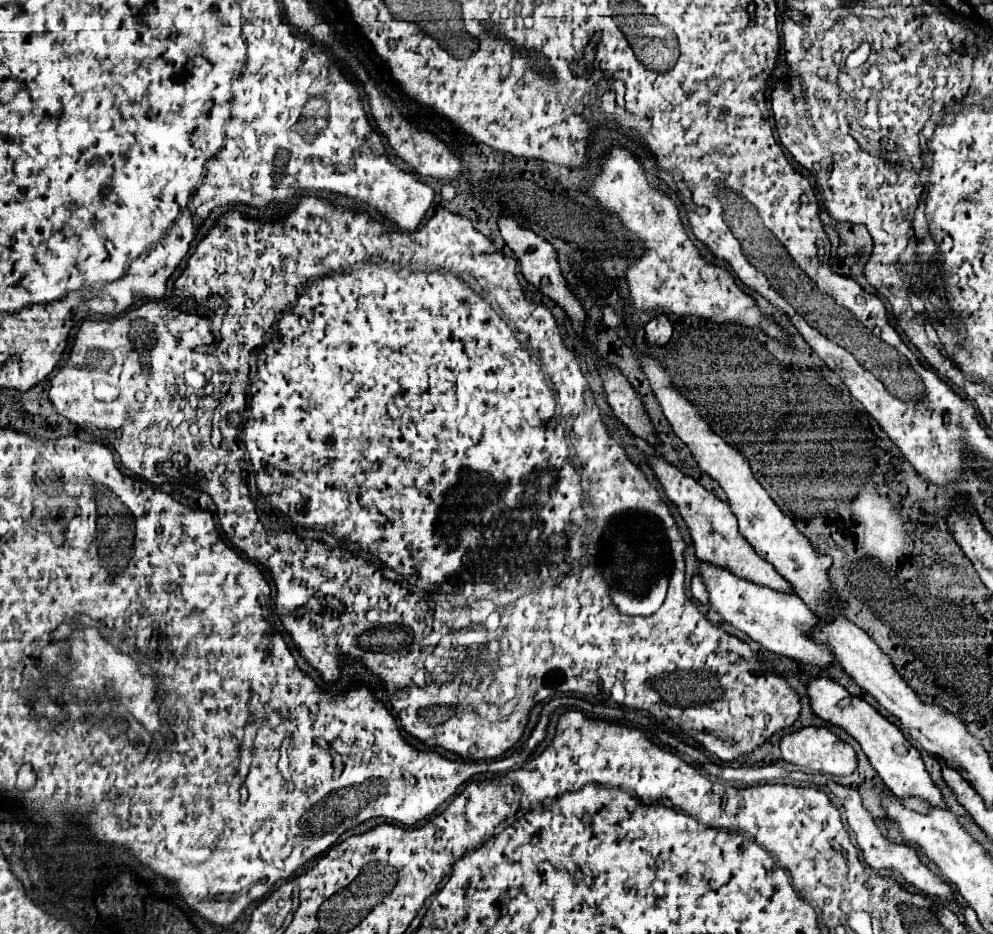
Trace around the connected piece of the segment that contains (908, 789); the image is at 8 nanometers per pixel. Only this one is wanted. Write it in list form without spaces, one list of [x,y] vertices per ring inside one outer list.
[[[831,677],[809,679],[807,695],[809,695],[809,705],[813,709],[813,715],[833,727],[847,731],[863,747],[865,755],[869,757],[871,765],[875,767],[883,783],[895,795],[903,797],[907,807],[921,811],[921,813],[925,813],[927,807],[945,807],[941,799],[941,791],[933,785],[929,773],[925,771],[919,751],[903,737],[899,727],[895,727],[889,719],[879,715],[875,707],[871,707],[861,697],[851,695],[843,685],[839,685]]]

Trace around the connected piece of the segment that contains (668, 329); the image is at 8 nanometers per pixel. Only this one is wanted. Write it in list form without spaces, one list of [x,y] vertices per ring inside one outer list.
[[[657,315],[645,325],[645,341],[649,345],[655,343],[655,345],[663,347],[671,339],[671,333],[673,333],[673,325],[669,323],[669,319],[665,315]]]

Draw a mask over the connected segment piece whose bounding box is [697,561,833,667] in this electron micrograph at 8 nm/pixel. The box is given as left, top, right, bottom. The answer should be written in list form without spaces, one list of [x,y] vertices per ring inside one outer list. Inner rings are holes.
[[[699,561],[697,575],[703,579],[711,607],[733,627],[747,633],[753,641],[761,643],[765,649],[791,657],[795,661],[813,663],[813,665],[831,665],[831,651],[823,645],[817,645],[809,639],[811,627],[817,623],[817,617],[811,609],[795,595],[779,595],[779,591],[767,591],[767,587],[759,587],[749,579],[739,579],[725,567],[715,567],[711,563]]]

